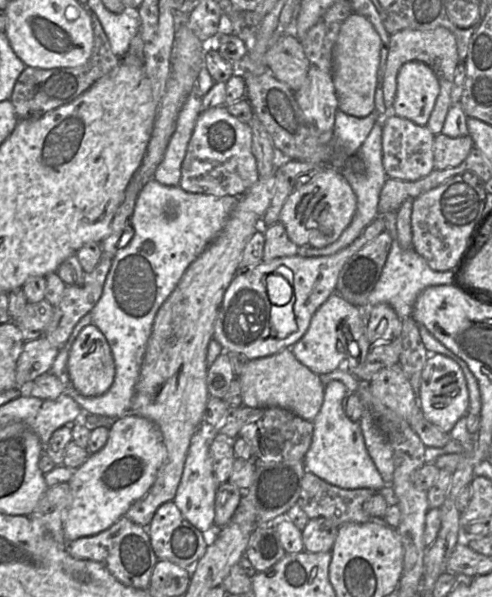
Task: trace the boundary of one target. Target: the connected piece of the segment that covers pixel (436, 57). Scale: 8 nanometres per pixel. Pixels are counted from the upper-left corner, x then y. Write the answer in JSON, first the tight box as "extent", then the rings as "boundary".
{"extent":[383,26,459,135],"boundary":[[[440,26],[432,30],[403,29],[390,35],[388,58],[383,80],[384,103],[389,111],[392,111],[396,95],[398,72],[409,61],[421,61],[427,64],[438,78],[440,93],[426,126],[434,135],[440,134],[449,108],[452,105],[451,91],[456,68],[459,64],[458,48],[454,34],[447,28]]]}

